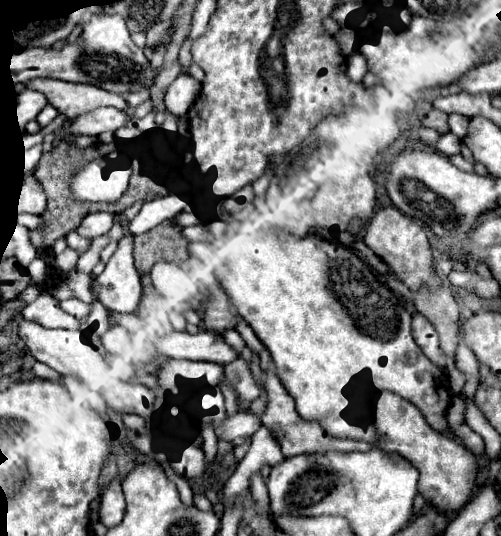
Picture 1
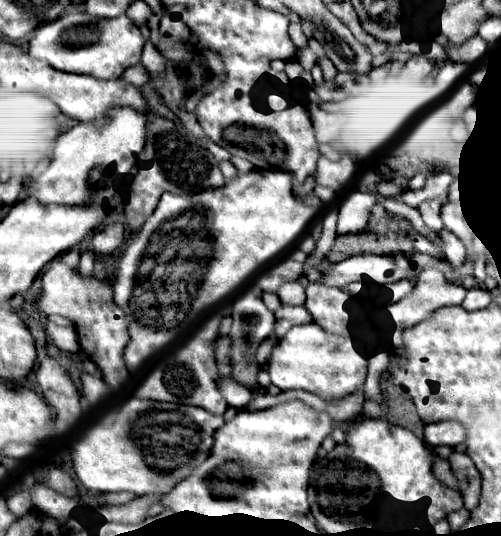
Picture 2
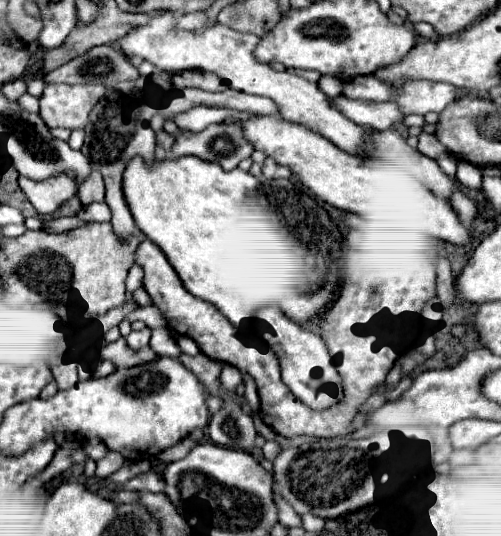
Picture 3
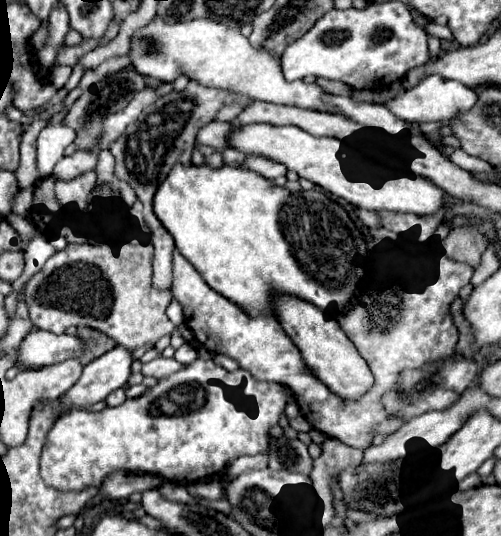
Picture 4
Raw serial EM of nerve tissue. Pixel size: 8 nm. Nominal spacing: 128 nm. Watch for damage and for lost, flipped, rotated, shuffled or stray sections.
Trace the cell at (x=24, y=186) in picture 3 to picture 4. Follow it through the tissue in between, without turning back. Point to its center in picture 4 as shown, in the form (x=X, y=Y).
(x=72, y=194)

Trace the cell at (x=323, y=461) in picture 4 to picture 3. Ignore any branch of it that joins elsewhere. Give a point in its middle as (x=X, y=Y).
(x=287, y=518)

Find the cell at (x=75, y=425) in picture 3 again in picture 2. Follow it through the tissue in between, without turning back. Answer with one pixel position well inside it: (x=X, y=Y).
(x=328, y=366)

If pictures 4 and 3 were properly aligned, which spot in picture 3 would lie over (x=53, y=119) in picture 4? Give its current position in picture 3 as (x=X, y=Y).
(x=15, y=95)

